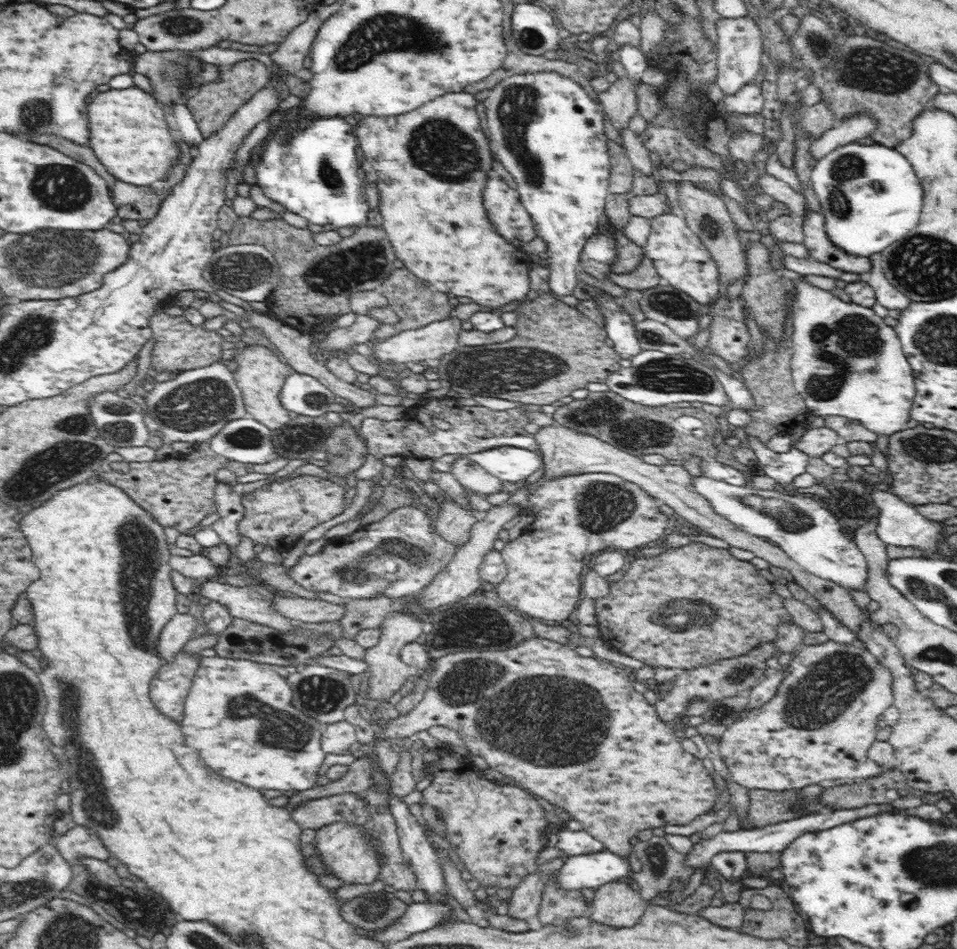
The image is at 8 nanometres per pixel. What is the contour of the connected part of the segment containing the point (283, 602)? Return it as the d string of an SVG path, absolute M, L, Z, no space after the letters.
M276 595L272 600L274 611L284 619L302 623L340 622L346 616L346 606L337 606L320 600L302 597L282 597Z

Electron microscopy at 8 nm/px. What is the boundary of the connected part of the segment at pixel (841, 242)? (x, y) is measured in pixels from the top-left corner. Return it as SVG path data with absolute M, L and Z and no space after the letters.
M850 143L817 159L810 182L824 215L830 241L842 251L860 257L884 252L919 223L924 206L924 189L910 161L880 143Z

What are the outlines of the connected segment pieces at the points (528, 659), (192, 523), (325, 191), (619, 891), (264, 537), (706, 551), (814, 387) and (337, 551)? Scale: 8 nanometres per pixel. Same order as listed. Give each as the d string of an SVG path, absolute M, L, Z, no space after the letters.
M538 636L526 638L522 644L506 650L472 650L441 656L436 659L423 700L414 709L389 720L379 731L376 729L372 742L362 744L356 760L340 780L296 791L287 797L285 807L291 810L302 802L337 794L363 794L373 784L372 764L377 761L364 755L375 752L378 739L395 743L398 738L415 737L420 730L443 726L458 732L468 752L483 757L489 768L513 778L522 788L526 787L528 792L534 792L554 807L564 809L585 831L602 842L606 850L628 860L633 852L630 838L638 832L668 825L684 826L710 812L718 796L713 776L703 760L685 752L680 739L674 735L675 727L658 718L655 705L650 705L644 695L632 687L632 677L623 667L595 656L580 656L570 645Z
M208 440L195 444L194 448L195 451L184 456L173 455L150 462L126 462L120 454L110 453L101 460L98 480L121 488L163 528L172 527L180 535L188 536L199 528L203 518L217 512L215 490L219 483L216 473L222 472L227 464L223 456L211 450Z
M301 104L282 116L282 113L273 111L268 116L271 125L267 140L267 147L255 166L256 185L260 186L263 193L272 200L285 206L285 210L303 216L308 222L326 226L332 224L336 228L342 226L364 226L370 212L364 191L365 181L358 177L358 156L356 146L359 144L355 134L355 127L346 122L342 116L333 116L311 121L306 127L300 128L296 133L292 131L292 124L300 122L304 108Z
M618 880L595 889L595 897L590 903L588 916L589 920L610 925L620 930L621 928L634 926L642 918L645 910L646 901L642 898L639 891L633 890L630 887L629 880Z
M298 476L287 478L283 482L264 484L262 488L258 488L258 490L254 490L254 492L242 497L245 514L244 519L238 523L239 534L252 539L255 545L268 546L278 552L280 550L280 542L282 544L291 544L300 539L306 532L318 526L318 524L342 515L349 505L349 502L344 500L345 493L344 486L316 476Z
M692 542L688 546L668 549L656 557L637 557L626 566L624 576L621 580L608 582L608 585L610 585L610 594L606 594L604 598L596 598L595 600L593 614L597 617L597 626L601 638L604 641L608 641L612 647L617 648L620 653L636 658L636 660L640 660L645 665L652 667L662 666L677 670L690 670L690 668L696 668L696 666L712 664L716 660L742 656L750 652L750 650L758 648L764 642L773 642L776 638L776 632L778 632L778 626L792 622L791 615L786 611L783 598L774 591L771 583L762 577L758 571L750 561L736 559L728 550L710 548L710 546L706 546L706 544L701 544L700 542Z
M804 277L793 282L791 286L791 292L793 292L793 299L791 300L790 312L792 312L792 324L793 332L789 340L789 351L792 353L790 359L792 382L795 384L795 391L801 395L803 402L806 403L810 415L816 416L843 416L843 418L849 420L858 420L868 430L875 432L876 434L882 434L882 436L892 436L896 432L904 430L906 422L910 422L911 408L914 402L914 396L916 396L916 388L914 382L914 375L911 364L908 362L906 355L904 355L903 348L901 347L900 339L896 334L896 331L890 327L872 307L863 307L852 301L846 302L838 298L830 291L820 289L810 285L805 281Z
M417 504L398 508L379 522L364 526L352 535L328 539L323 550L312 556L304 554L285 571L298 586L312 592L329 592L342 597L344 601L370 599L376 595L386 595L393 600L400 596L417 595L452 560L458 550L456 545L443 540L435 529L431 530L430 523L425 508Z

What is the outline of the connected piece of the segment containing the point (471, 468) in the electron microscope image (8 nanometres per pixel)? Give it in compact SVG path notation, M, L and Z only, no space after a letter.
M466 457L455 460L450 473L468 492L480 493L487 497L502 492L504 486L496 476L489 474L476 462Z

